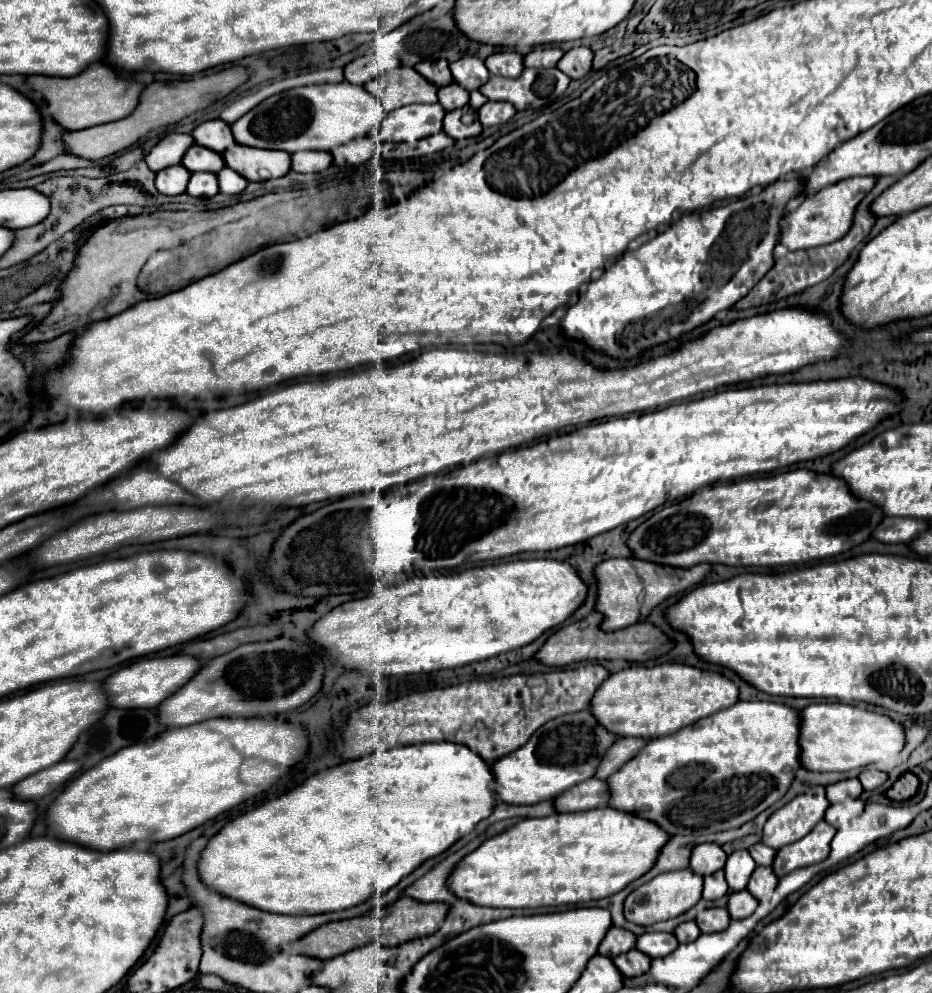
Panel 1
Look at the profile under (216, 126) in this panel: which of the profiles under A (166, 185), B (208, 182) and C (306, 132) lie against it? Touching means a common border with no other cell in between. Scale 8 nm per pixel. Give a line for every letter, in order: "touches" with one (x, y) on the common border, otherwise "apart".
A: apart
B: apart
C: touches (232, 134)

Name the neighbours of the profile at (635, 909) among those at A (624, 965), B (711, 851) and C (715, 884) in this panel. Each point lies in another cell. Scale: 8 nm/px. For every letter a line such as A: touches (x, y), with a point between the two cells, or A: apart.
A: apart
B: touches (694, 872)
C: touches (702, 887)

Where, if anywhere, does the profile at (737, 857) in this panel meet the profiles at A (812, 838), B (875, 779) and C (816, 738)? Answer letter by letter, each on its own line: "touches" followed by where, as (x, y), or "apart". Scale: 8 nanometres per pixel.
A: apart
B: apart
C: apart

